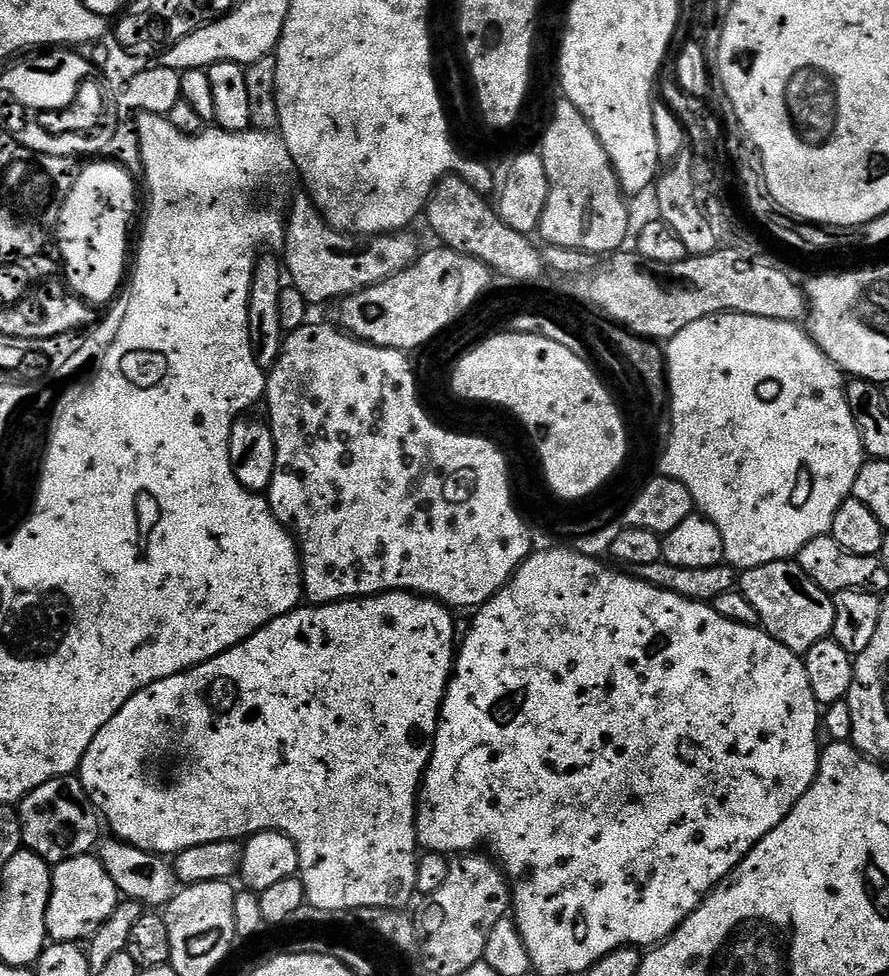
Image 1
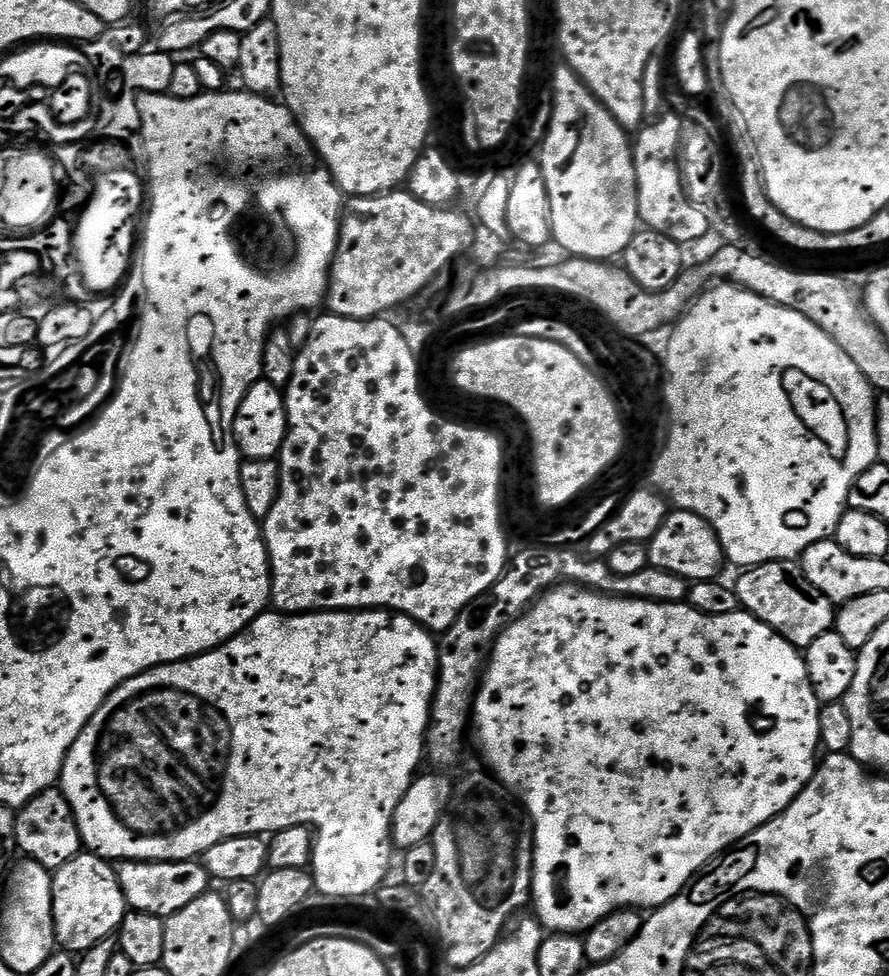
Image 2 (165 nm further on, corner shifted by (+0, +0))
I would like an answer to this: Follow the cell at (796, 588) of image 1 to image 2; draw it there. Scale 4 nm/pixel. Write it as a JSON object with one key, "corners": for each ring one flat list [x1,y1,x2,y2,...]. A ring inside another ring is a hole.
{"corners":[[796,560,766,562,743,569,739,575,740,577,734,580,734,587,741,609,766,622,766,626,786,638,786,642,790,642,795,648,808,648,810,642,815,642,817,638,822,638,822,634,833,631,837,605,832,604,830,598,822,594,822,590,817,590,812,585]]}

